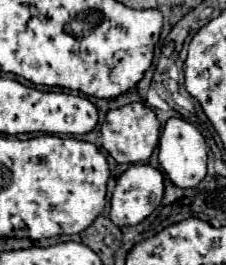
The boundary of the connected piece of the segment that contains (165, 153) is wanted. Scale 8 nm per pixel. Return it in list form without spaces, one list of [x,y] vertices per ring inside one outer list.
[[[172,117],[166,121],[162,135],[160,135],[160,155],[158,161],[164,169],[164,173],[168,175],[168,179],[180,187],[180,189],[188,189],[188,187],[196,187],[204,177],[206,177],[206,141],[202,137],[202,133],[188,121],[184,121],[182,117]]]

